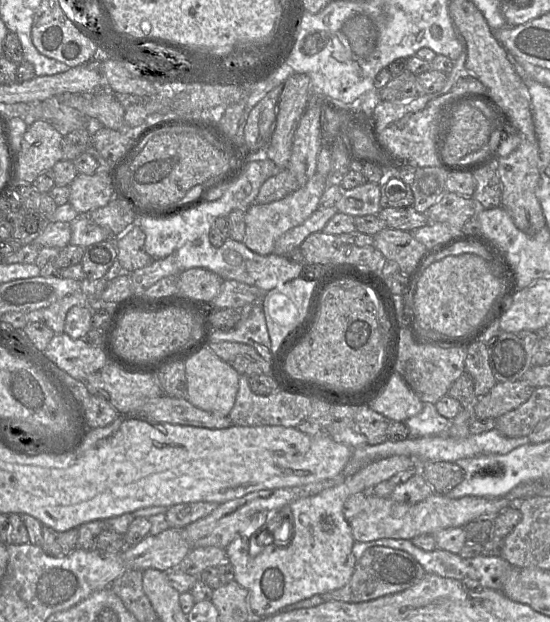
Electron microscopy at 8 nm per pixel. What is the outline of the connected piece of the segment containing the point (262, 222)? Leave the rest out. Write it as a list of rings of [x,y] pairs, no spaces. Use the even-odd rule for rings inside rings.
[[[316,172],[304,186],[300,186],[284,198],[268,204],[250,205],[245,214],[244,244],[246,247],[262,256],[272,254],[276,241],[284,233],[301,225],[319,208],[320,198],[331,182],[332,178],[322,176]]]

